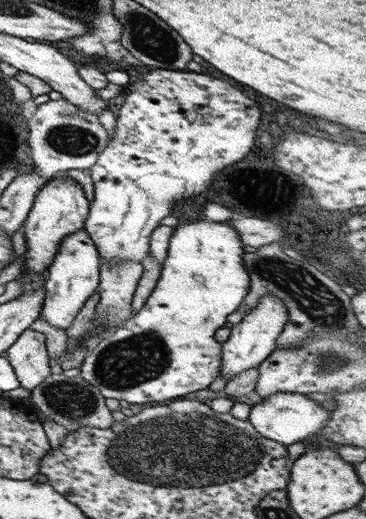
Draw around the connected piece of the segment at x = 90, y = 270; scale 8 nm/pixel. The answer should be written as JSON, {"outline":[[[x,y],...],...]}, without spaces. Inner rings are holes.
{"outline":[[[81,229],[72,232],[59,243],[55,257],[47,267],[47,279],[44,281],[44,298],[39,319],[57,329],[67,329],[85,301],[96,293],[99,281],[101,261],[97,249],[89,235]]]}

